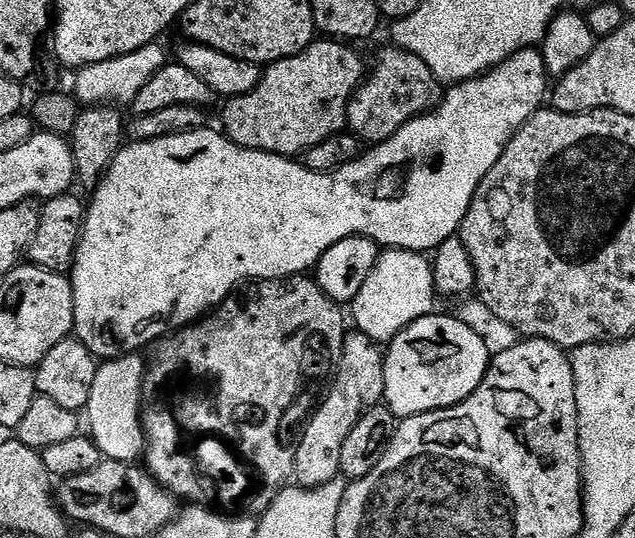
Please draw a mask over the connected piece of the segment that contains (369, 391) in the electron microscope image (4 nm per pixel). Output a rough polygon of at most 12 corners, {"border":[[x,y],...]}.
{"border":[[351,329],[293,447],[293,479],[340,478],[353,425],[384,402],[380,344]]}

